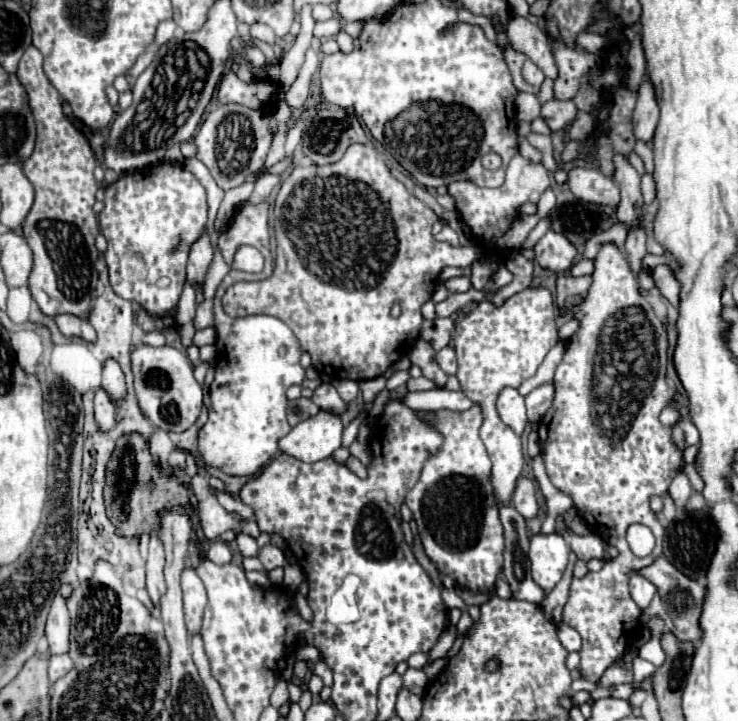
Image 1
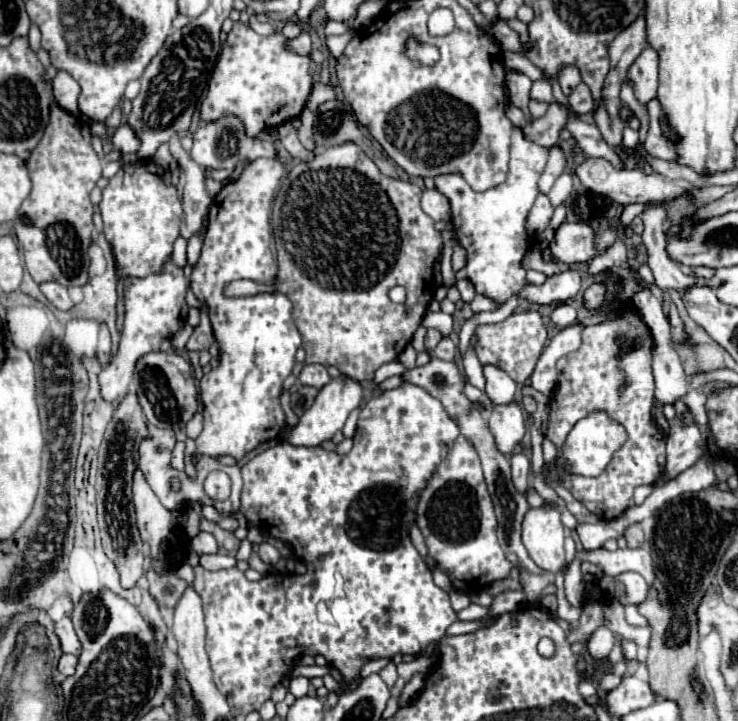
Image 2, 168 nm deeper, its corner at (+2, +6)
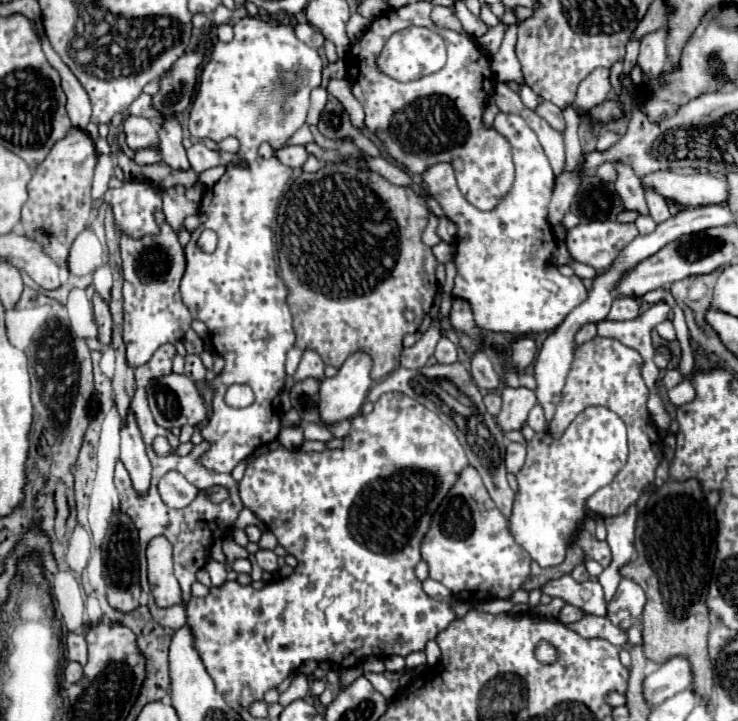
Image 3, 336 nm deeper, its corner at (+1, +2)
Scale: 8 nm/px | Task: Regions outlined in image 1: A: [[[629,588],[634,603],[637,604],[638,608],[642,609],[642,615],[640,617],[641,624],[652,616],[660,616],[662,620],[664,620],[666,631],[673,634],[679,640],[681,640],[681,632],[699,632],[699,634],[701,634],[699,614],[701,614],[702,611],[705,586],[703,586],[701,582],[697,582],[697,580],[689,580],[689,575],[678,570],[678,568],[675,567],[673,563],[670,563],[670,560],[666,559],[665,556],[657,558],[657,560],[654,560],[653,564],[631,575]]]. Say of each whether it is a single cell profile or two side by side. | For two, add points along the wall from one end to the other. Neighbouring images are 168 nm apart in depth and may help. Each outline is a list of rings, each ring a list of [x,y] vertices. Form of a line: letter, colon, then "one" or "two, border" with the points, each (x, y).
A: two, border (636, 573), (642, 575), (656, 588), (651, 601), (642, 609)

